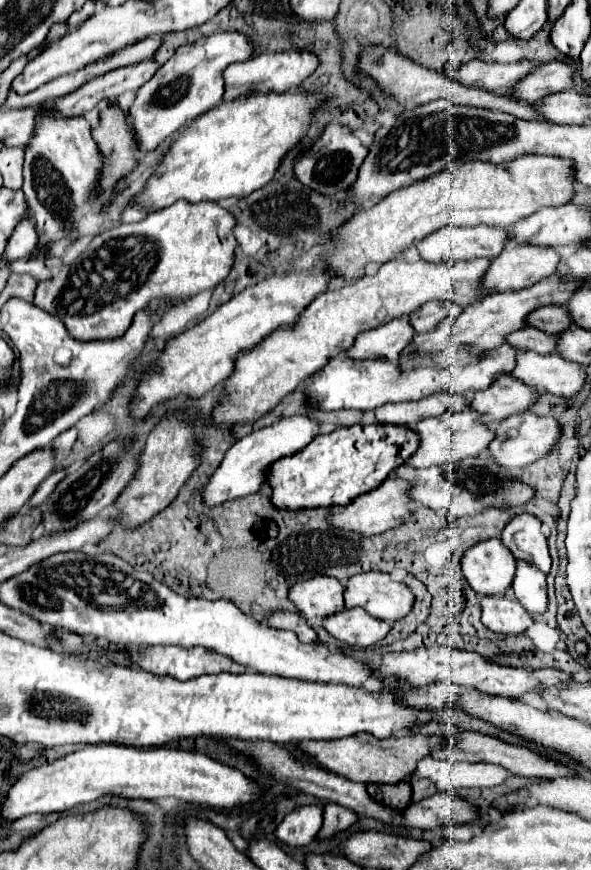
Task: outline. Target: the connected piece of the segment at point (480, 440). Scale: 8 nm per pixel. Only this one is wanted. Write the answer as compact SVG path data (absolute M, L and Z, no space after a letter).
M447 410L445 414L437 418L425 418L417 424L411 424L411 428L419 434L419 450L409 458L409 464L413 468L429 468L435 464L447 464L447 462L459 462L465 458L473 458L489 448L489 442L493 442L493 430L479 422L481 414L477 410L463 410L453 412Z

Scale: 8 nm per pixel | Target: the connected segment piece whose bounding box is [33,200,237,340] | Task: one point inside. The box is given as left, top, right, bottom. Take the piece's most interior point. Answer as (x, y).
(174, 253)

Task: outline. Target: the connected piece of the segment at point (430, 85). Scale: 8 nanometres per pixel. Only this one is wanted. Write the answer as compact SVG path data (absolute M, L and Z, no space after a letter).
M381 46L367 48L363 52L359 68L361 68L361 72L375 78L379 82L379 86L385 92L389 92L393 98L397 98L405 108L415 108L415 106L421 106L421 104L427 104L427 102L443 98L443 100L449 100L449 102L461 104L461 106L501 110L501 112L515 114L517 118L525 118L525 120L539 120L541 118L541 114L537 114L537 110L533 110L533 106L523 104L523 102L513 102L513 98L509 98L509 94L493 94L489 90L477 90L477 88L461 86L461 82L457 82L453 78L445 78L445 74L441 74L441 70L429 70L425 66L415 64L407 56L393 54L393 52L385 50L385 48L381 48Z

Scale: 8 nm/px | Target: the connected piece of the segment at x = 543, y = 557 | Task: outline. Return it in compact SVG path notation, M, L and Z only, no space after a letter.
M531 514L515 516L501 534L503 546L511 550L515 560L533 562L543 574L551 570L551 556L547 550L547 538L541 532L541 522Z

